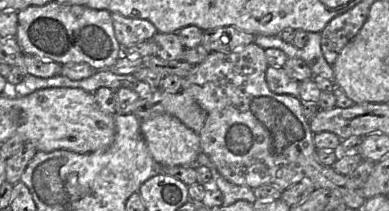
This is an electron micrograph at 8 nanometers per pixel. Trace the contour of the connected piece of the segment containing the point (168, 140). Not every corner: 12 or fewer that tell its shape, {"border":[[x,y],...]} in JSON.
{"border":[[172,115],[141,120],[152,157],[192,166],[199,135]]}

